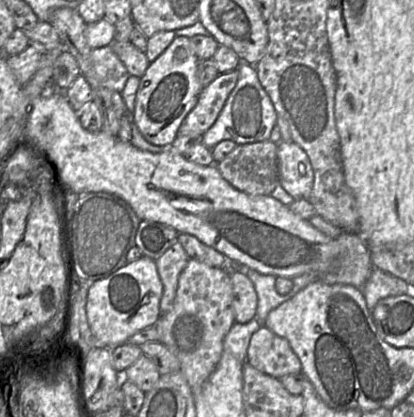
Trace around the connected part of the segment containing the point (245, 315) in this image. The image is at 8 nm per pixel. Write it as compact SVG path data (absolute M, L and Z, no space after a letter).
M231 272L232 306L236 323L245 324L256 318L257 293L251 280L241 272Z

